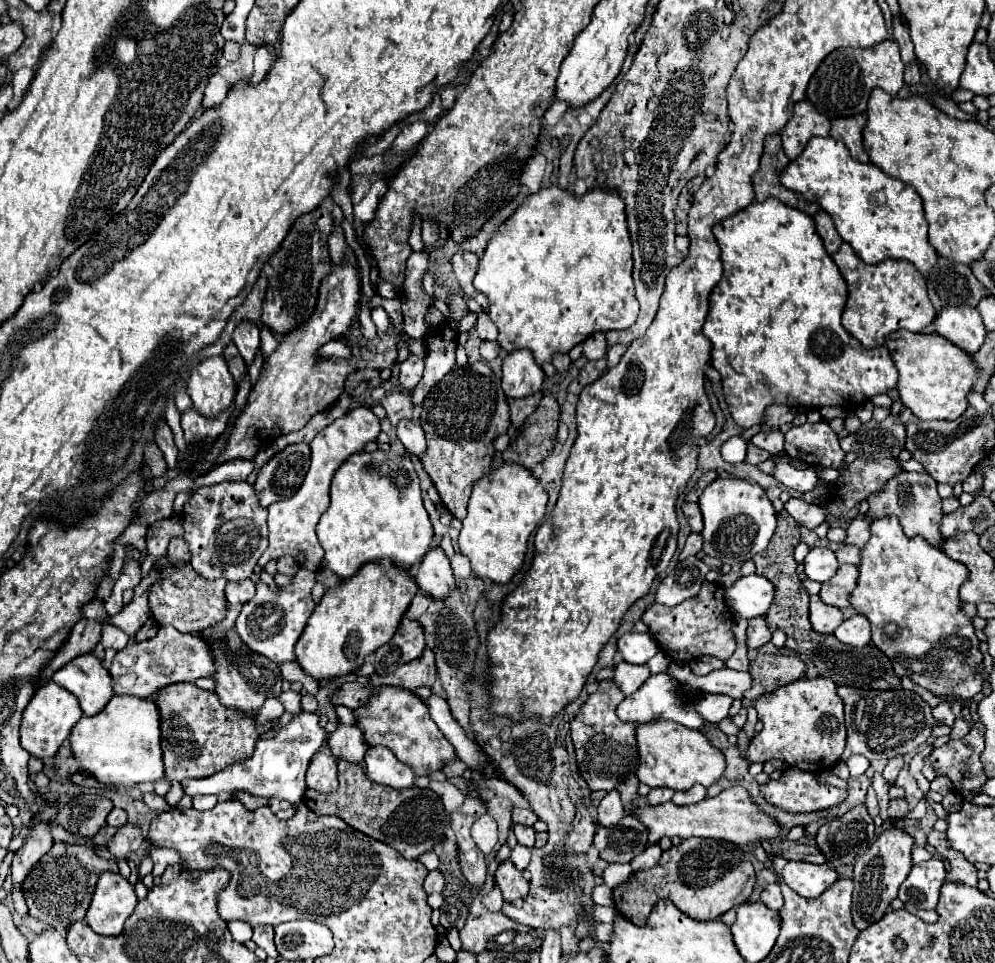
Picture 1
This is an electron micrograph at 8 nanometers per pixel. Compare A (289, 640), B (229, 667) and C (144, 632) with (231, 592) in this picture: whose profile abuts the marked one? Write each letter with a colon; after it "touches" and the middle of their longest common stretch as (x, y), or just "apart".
A: touches (252, 596)
B: apart
C: apart

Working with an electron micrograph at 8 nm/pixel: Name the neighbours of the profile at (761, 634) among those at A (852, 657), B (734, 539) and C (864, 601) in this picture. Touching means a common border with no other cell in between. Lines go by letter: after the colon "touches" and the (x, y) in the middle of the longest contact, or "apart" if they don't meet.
A: touches (767, 624)
B: apart
C: apart

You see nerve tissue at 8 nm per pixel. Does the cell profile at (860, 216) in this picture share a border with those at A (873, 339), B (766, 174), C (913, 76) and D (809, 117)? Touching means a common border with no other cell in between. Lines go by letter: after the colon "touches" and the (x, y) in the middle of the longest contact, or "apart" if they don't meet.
A: touches (882, 260)
B: touches (795, 190)
C: apart
D: touches (807, 142)

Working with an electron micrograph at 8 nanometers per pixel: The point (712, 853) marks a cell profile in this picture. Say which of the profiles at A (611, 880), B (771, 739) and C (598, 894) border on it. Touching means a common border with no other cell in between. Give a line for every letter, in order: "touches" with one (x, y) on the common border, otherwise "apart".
A: touches (623, 882)
B: apart
C: touches (613, 899)

